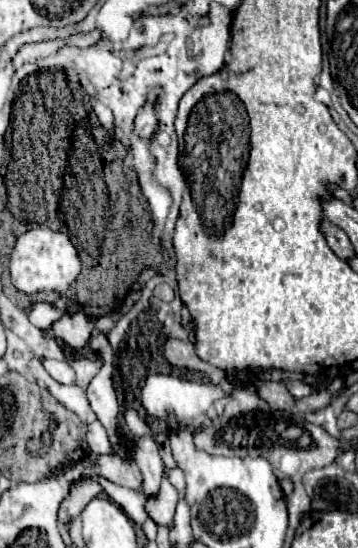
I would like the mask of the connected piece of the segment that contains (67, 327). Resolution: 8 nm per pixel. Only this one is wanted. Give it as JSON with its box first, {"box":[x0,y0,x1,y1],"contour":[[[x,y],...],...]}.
{"box":[45,312,95,350],"contour":[[[75,312],[75,314],[63,314],[63,316],[61,316],[59,320],[55,320],[55,322],[51,324],[51,328],[45,330],[45,332],[47,332],[49,338],[63,340],[63,342],[69,344],[71,348],[81,350],[81,348],[87,344],[87,340],[89,340],[93,328],[95,328],[95,326],[91,324],[91,320],[89,320],[83,312]]]}

